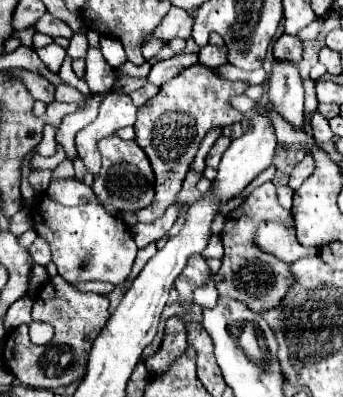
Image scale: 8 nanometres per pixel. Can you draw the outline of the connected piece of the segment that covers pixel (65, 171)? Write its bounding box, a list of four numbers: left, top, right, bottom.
[52,160,74,180]

